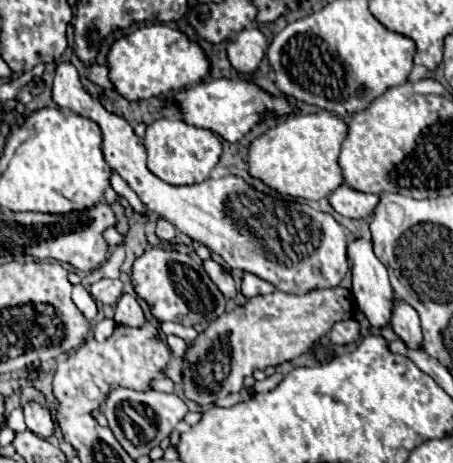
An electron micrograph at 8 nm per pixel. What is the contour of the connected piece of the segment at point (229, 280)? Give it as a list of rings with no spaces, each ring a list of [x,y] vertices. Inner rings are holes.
[[[206,260],[206,262],[204,262],[204,268],[206,268],[210,280],[216,284],[216,288],[218,288],[228,300],[232,300],[232,298],[238,294],[238,288],[236,288],[236,284],[234,284],[234,278],[232,278],[230,272],[226,272],[220,264],[216,264],[214,260]]]

